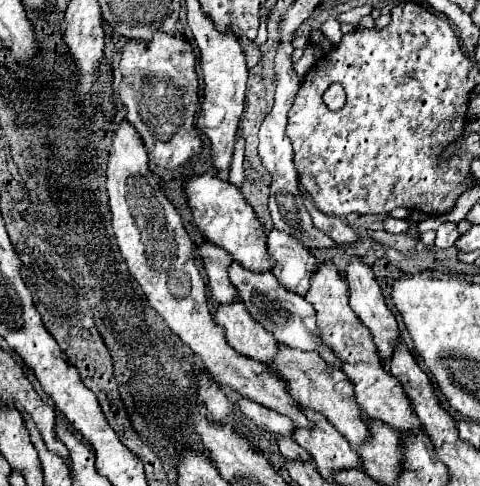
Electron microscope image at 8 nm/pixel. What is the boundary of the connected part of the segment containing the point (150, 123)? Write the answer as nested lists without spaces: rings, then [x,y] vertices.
[[[155,31],[151,41],[129,41],[123,47],[123,57],[121,57],[121,83],[119,83],[119,99],[123,103],[123,107],[127,109],[127,121],[137,129],[137,133],[141,135],[145,147],[147,147],[147,155],[149,155],[149,165],[151,171],[157,173],[165,183],[177,177],[177,169],[183,167],[185,163],[195,163],[201,157],[203,151],[203,143],[201,143],[201,135],[199,129],[195,125],[195,115],[201,107],[199,103],[199,77],[197,77],[197,59],[195,53],[191,49],[191,45],[187,43],[185,37],[177,37],[177,35],[167,35],[163,31]]]

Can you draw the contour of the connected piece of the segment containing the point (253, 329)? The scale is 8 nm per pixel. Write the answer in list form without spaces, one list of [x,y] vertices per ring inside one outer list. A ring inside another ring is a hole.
[[[243,303],[219,305],[215,321],[225,327],[227,343],[251,359],[271,363],[279,351],[279,343],[269,331],[265,331],[251,315],[247,315]]]

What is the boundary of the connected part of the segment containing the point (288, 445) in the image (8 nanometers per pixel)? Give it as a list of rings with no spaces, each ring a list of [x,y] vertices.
[[[279,437],[279,451],[287,461],[313,461],[313,457],[303,447],[299,447],[291,437]]]

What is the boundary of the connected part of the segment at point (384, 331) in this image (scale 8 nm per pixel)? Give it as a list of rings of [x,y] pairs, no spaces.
[[[351,257],[349,263],[347,263],[345,279],[347,279],[347,285],[349,285],[349,293],[351,293],[349,305],[351,305],[351,309],[357,313],[357,317],[369,327],[369,331],[371,331],[371,335],[373,335],[373,341],[375,341],[375,345],[377,345],[377,349],[379,349],[381,361],[385,363],[385,361],[391,357],[391,351],[393,351],[391,343],[393,343],[393,341],[397,339],[397,335],[399,335],[397,319],[395,319],[395,315],[391,313],[391,309],[387,307],[385,297],[383,297],[383,293],[381,293],[381,287],[379,287],[379,283],[377,283],[377,279],[375,279],[375,273],[373,273],[371,265],[365,263],[365,259],[361,259],[361,257]]]

